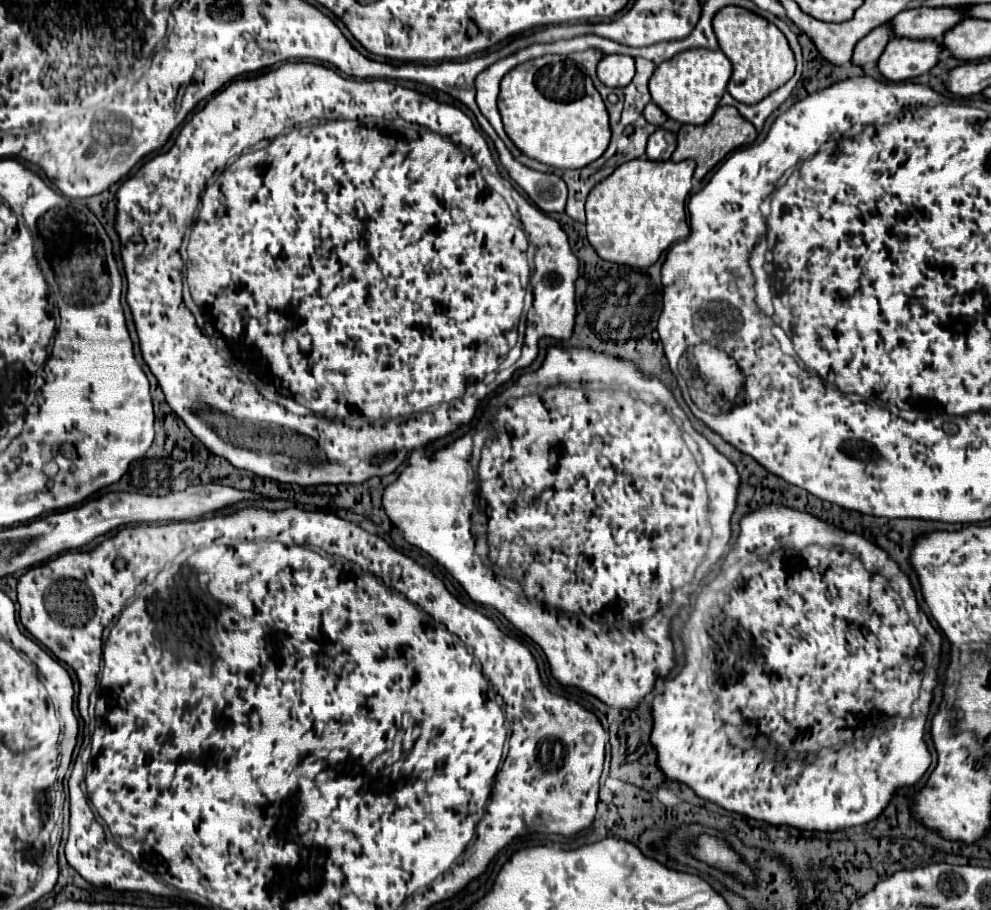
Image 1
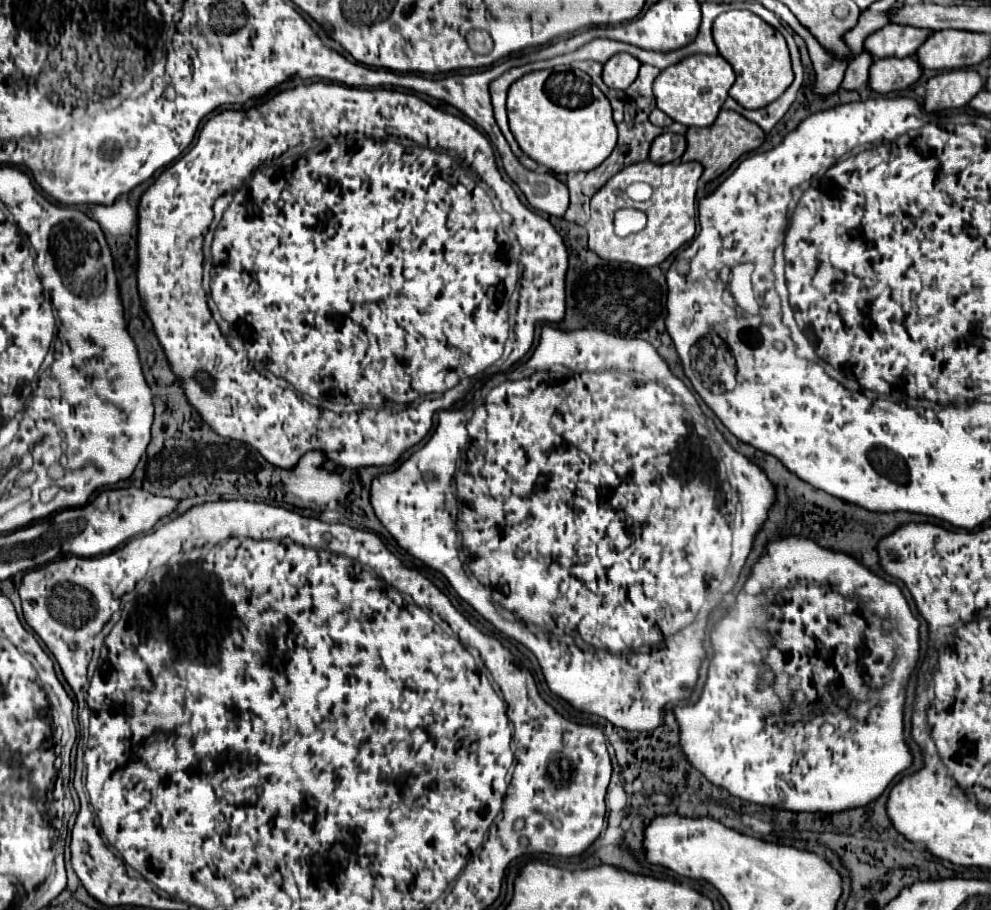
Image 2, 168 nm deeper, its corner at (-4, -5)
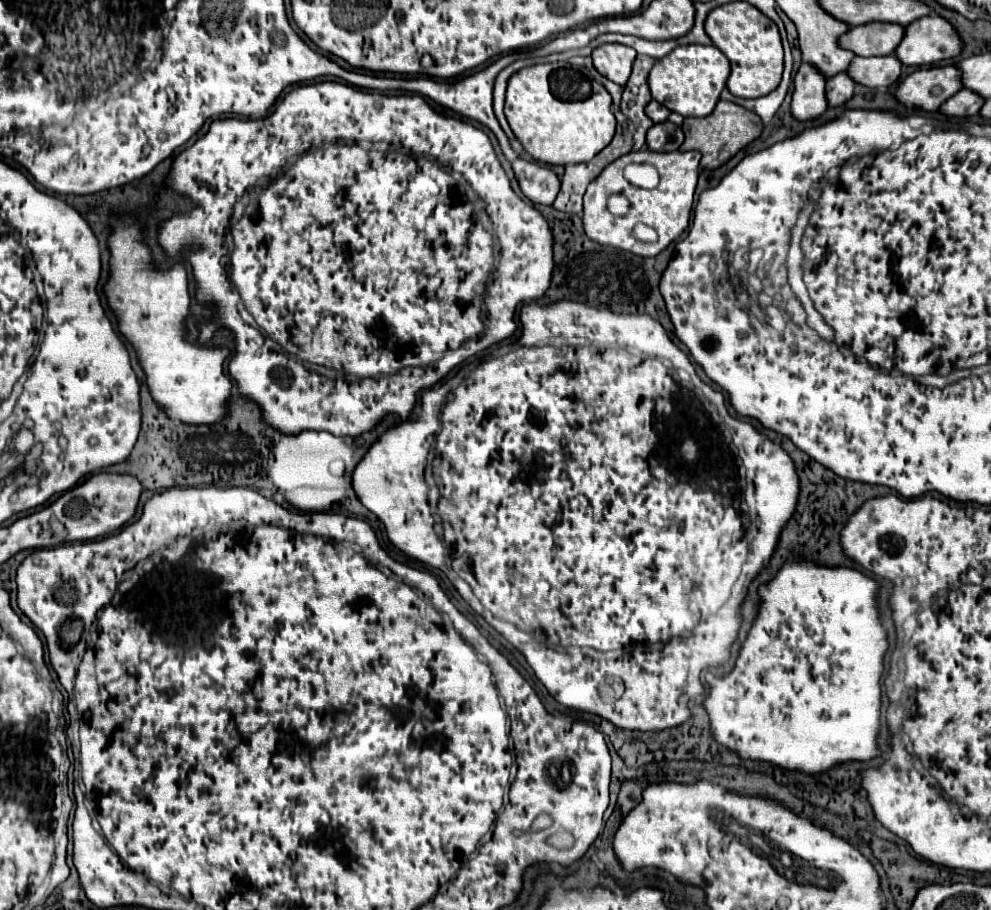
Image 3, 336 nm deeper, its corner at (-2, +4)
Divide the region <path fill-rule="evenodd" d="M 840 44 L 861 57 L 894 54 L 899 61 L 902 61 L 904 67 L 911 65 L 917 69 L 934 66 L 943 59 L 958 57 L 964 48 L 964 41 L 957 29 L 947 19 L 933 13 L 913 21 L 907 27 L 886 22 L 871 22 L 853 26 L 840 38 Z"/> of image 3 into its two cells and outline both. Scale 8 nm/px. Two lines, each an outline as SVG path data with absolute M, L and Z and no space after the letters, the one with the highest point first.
M932 13L905 27L905 36L894 55L904 67L911 65L918 69L958 57L963 48L964 41L957 29L947 19Z
M871 22L850 27L840 38L840 44L856 56L885 56L895 53L904 36L905 27L901 25Z

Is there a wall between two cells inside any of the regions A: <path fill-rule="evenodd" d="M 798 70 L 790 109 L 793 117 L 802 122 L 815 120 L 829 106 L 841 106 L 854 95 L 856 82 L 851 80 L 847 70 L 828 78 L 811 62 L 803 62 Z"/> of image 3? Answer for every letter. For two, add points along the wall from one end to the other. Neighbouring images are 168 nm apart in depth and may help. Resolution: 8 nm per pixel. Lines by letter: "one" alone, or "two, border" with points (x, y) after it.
A: two, border (827, 78), (825, 96), (828, 106)

